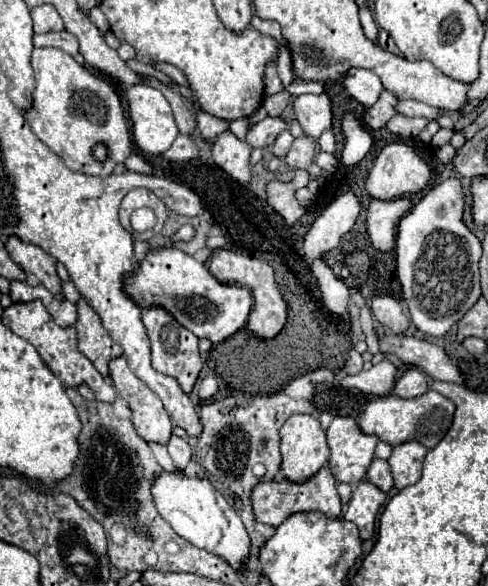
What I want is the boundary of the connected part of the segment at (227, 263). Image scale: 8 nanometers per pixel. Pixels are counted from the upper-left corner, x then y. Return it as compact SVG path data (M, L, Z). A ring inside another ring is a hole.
M217 249L217 251L211 253L209 271L221 283L236 283L251 289L254 304L247 320L247 329L253 335L257 335L261 339L273 339L275 335L279 335L279 331L287 323L287 303L285 303L283 295L277 289L275 271L273 271L273 267L267 261L261 261L258 257L237 253L235 250Z

